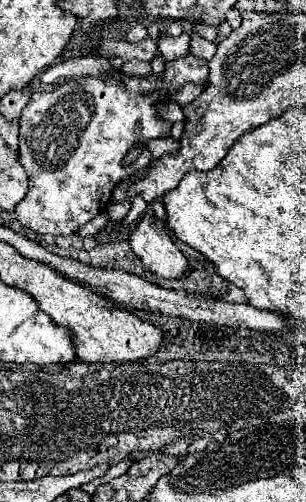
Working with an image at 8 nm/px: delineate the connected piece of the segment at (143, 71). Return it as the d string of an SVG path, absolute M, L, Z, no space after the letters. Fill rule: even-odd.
M129 60L121 66L121 72L127 74L127 76L139 76L139 78L145 78L149 76L153 70L151 70L151 64L149 62L141 62L141 60Z

